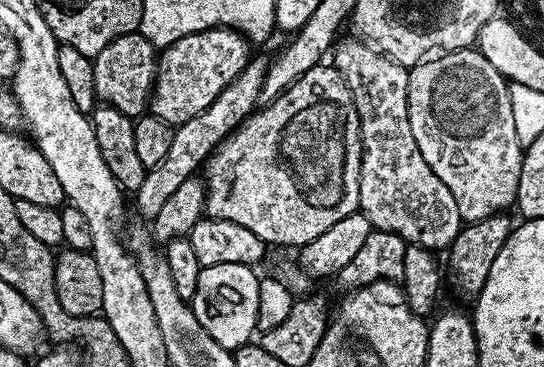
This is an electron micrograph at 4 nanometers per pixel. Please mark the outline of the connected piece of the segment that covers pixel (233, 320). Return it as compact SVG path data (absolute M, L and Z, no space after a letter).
M217 263L217 267L200 268L197 291L189 304L201 327L205 327L223 349L237 350L256 336L260 274L255 272L252 266L241 263Z

